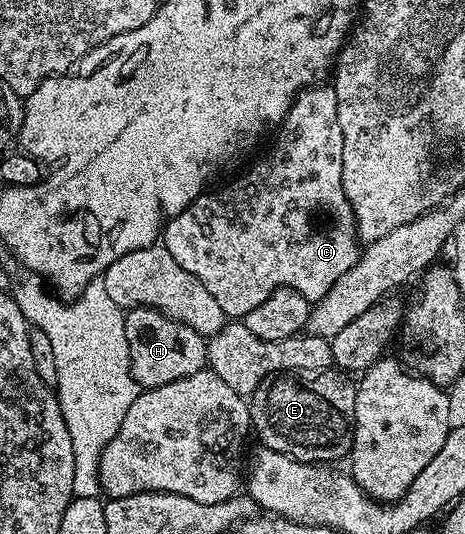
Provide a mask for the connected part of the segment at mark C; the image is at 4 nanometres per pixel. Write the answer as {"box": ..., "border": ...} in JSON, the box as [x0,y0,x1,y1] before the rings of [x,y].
{"box":[162,83,362,319],"border":[[[317,83],[310,89],[303,89],[294,99],[288,114],[284,116],[284,122],[275,130],[275,137],[276,142],[269,147],[268,154],[249,173],[242,174],[237,181],[230,182],[225,189],[220,189],[217,193],[201,193],[198,199],[194,199],[194,203],[190,203],[190,207],[169,217],[162,230],[164,249],[174,255],[178,267],[190,271],[190,275],[194,275],[198,283],[202,283],[202,287],[206,287],[206,291],[214,295],[218,307],[222,307],[225,318],[228,319],[243,319],[247,313],[254,311],[254,307],[258,307],[258,303],[262,303],[262,299],[266,299],[266,295],[270,295],[282,285],[289,285],[310,303],[321,301],[330,291],[332,284],[342,275],[346,275],[346,271],[350,271],[354,263],[358,263],[362,252],[361,242],[356,236],[356,216],[342,187],[342,127],[338,127],[338,99],[335,88],[328,83]]]}

